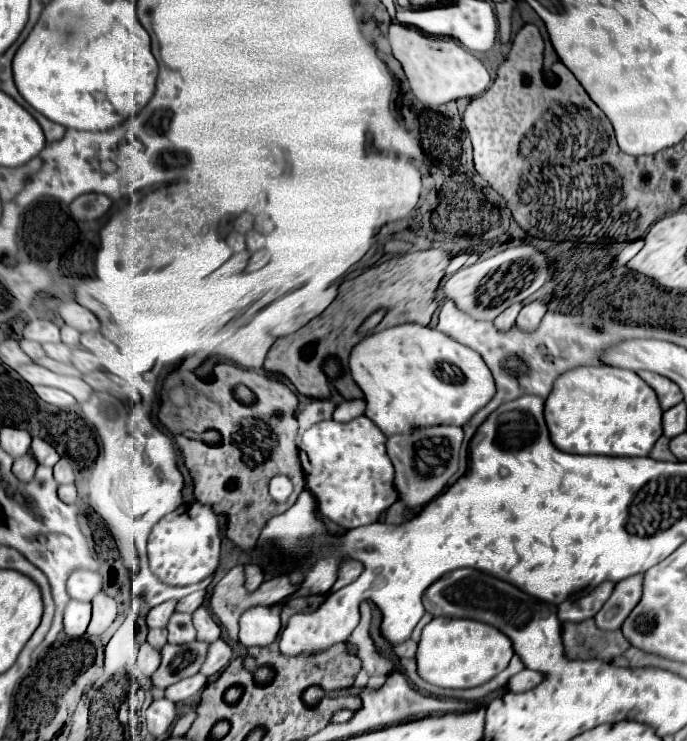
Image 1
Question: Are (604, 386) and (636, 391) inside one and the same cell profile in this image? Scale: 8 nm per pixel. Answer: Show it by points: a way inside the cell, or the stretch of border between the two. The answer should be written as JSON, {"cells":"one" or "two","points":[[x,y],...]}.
{"cells":"one","points":[[620,387]]}

